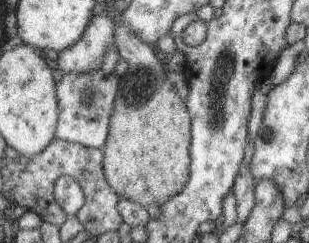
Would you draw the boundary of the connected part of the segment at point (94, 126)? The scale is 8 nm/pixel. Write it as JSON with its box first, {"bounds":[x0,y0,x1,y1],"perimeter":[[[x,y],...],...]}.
{"bounds":[55,68,121,149],"perimeter":[[[97,68],[83,73],[65,73],[56,81],[59,113],[55,138],[102,149],[109,133],[120,79],[121,76],[116,72],[105,74],[101,68]]]}

